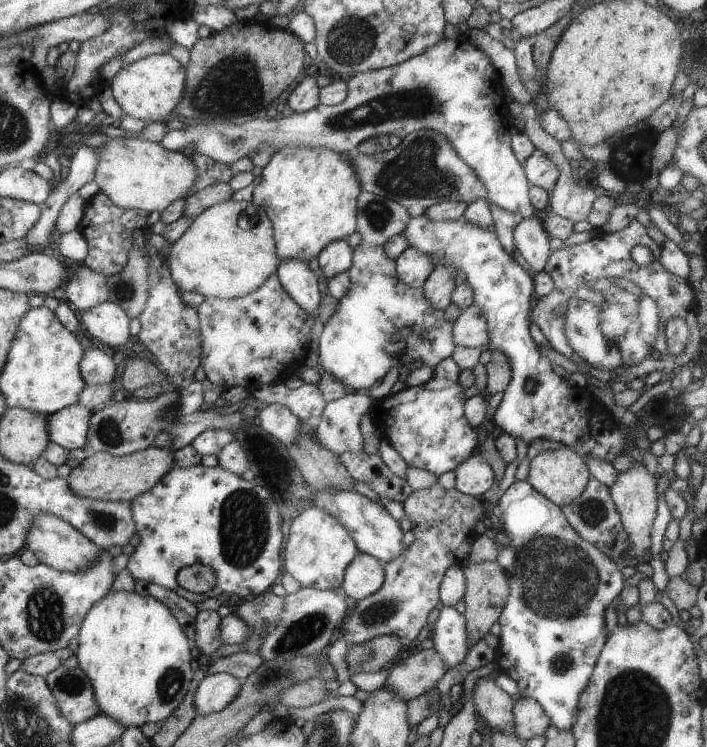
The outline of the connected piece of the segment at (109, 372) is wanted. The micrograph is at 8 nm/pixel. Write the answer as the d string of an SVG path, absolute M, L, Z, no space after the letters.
M94 344L92 350L85 350L80 361L80 370L86 385L110 383L116 376L116 364L112 352L101 345Z

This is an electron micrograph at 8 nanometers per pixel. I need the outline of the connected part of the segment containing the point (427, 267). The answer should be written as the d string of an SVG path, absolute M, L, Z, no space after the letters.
M413 246L406 247L395 261L398 278L414 288L423 287L435 267L427 254Z

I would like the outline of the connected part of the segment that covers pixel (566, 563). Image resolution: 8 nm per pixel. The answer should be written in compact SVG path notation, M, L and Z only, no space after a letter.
M514 481L510 487L502 494L499 499L500 506L500 526L505 530L511 538L510 546L499 552L496 562L505 570L507 579L509 580L510 592L507 598L506 606L500 613L497 626L495 627L498 633L501 644L498 650L495 650L495 661L498 668L504 671L510 678L517 682L520 696L533 698L536 702L542 705L546 714L550 717L551 724L555 726L557 731L570 731L574 726L577 717L578 701L582 692L587 687L589 678L594 672L597 660L602 652L604 643L606 642L608 631L606 623L604 623L604 611L610 606L616 598L618 598L621 590L625 586L626 579L622 576L621 570L618 570L616 563L606 556L597 546L582 540L579 534L570 526L566 515L562 512L561 507L554 504L549 498L540 494L533 486L528 484L528 481Z

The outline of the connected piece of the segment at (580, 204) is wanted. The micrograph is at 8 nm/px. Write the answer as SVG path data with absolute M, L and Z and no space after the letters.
M568 164L559 167L559 177L555 187L550 191L548 209L573 223L587 220L597 199L592 188L577 183L572 175L573 170Z

